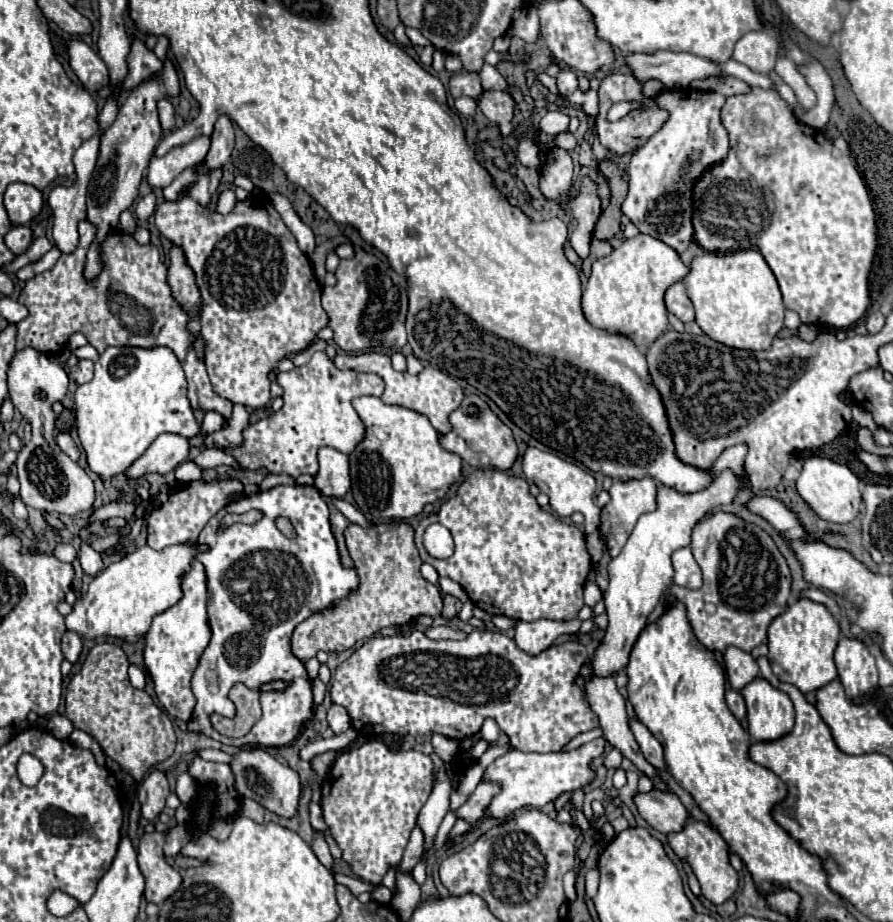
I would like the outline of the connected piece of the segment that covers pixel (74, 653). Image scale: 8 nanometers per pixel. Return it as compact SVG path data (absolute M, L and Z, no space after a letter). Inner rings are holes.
M66 630L62 636L62 652L64 652L66 660L76 662L82 652L82 638L78 634L74 634L72 630Z

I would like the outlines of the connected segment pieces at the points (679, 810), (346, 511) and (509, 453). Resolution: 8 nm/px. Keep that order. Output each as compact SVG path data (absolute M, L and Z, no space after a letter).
M656 792L638 794L636 798L640 816L658 832L672 834L674 830L682 830L686 826L686 818L690 816L688 810L682 806L674 792Z
M334 498L332 500L334 502L334 506L350 520L350 522L354 522L354 524L360 524L360 526L370 526L370 522L352 506L352 504L348 504L346 500L338 500L338 498Z
M464 396L462 404L450 414L450 424L452 430L440 436L440 446L448 452L458 454L464 460L464 464L470 464L474 468L494 466L498 470L508 470L514 464L518 448L512 430L490 410L490 406L480 396Z

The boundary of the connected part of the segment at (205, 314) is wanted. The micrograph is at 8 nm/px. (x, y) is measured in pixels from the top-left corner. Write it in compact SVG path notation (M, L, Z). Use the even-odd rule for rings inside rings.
M266 194L236 202L230 214L212 212L188 196L180 202L162 202L156 208L156 226L164 238L182 248L202 294L200 336L206 346L204 362L214 392L232 404L244 404L252 410L264 408L272 400L268 372L274 370L282 358L308 348L318 330L328 324L328 316L320 306L320 284L312 274L308 258L298 248L296 238Z

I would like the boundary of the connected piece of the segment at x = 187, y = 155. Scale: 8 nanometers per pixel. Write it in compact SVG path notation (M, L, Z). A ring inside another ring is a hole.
M198 136L182 146L172 148L164 156L154 156L148 166L148 184L152 188L164 188L168 186L180 172L184 172L190 166L196 166L204 160L206 152L210 148L208 136Z

